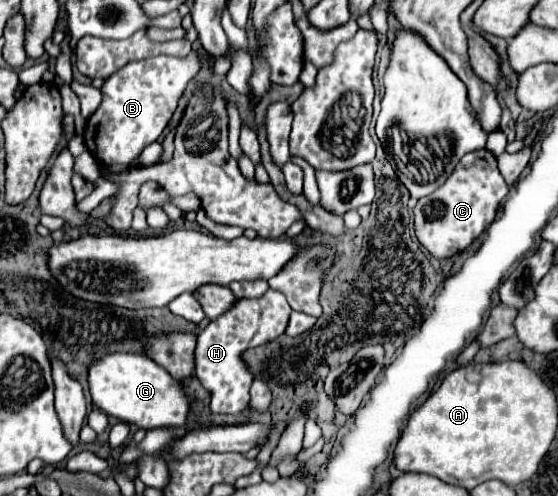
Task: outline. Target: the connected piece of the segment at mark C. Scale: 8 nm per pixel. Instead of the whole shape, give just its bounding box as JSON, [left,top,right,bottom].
[414,150,510,260]

